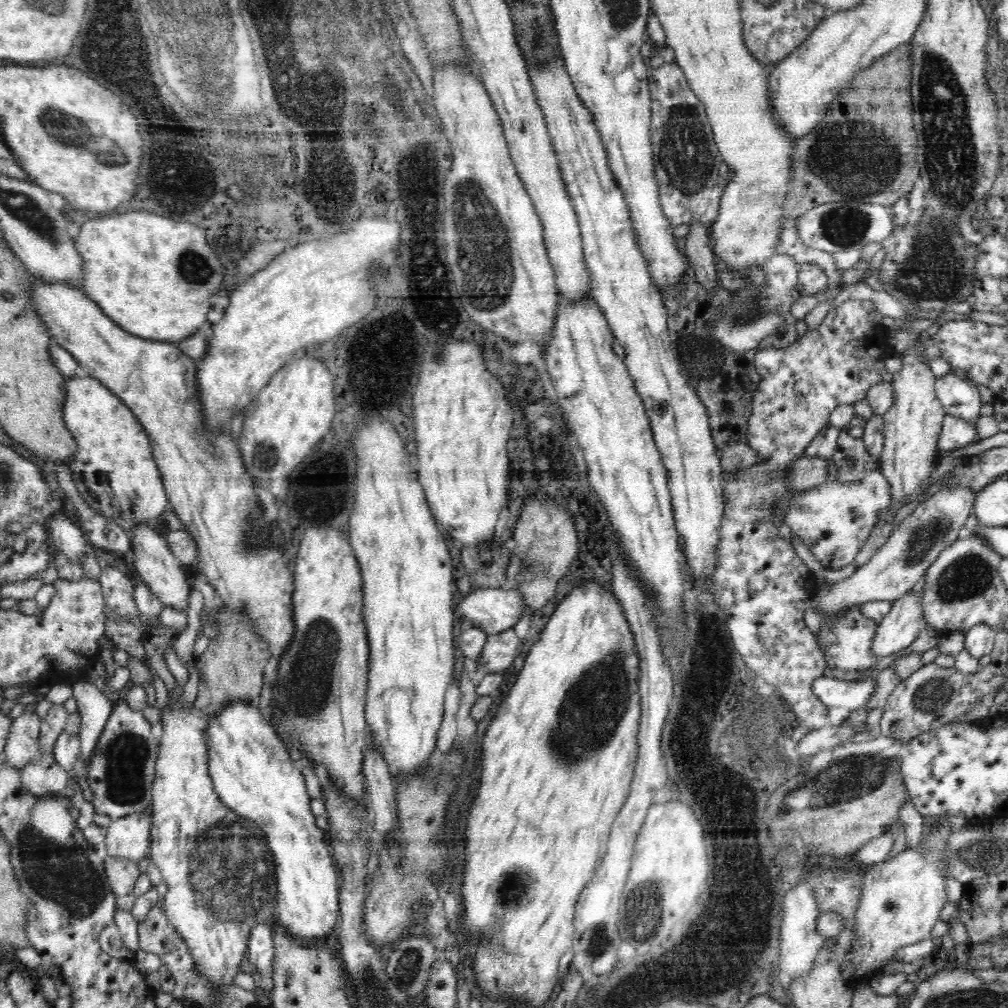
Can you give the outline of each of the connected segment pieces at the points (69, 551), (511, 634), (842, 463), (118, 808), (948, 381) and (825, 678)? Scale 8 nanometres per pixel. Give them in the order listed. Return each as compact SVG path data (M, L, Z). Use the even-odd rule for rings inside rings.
M55 514L48 520L52 550L62 551L70 560L81 562L88 554L88 540L84 531L74 522L66 518L65 514Z
M513 628L489 634L477 662L477 669L486 675L498 671L508 672L523 646L524 642L518 638Z
M845 430L838 437L836 450L830 455L836 468L836 480L849 483L866 478L879 462L868 453L861 438L850 436Z
M117 703L98 737L94 754L85 766L85 778L92 791L94 810L98 814L107 814L112 819L122 818L131 814L142 814L150 811L153 795L152 787L156 776L156 758L158 758L159 742L152 735L150 723L140 710L132 710L126 703Z
M949 372L937 378L935 393L947 415L977 422L983 403L972 380L960 379Z
M829 673L823 674L812 682L814 694L828 706L856 710L868 704L868 698L876 692L874 679L863 681L844 681Z

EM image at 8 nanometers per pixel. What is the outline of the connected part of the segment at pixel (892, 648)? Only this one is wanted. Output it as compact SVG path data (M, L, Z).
M925 577L913 591L893 602L890 612L878 623L872 644L873 656L879 659L908 648L925 625L920 598L924 593Z

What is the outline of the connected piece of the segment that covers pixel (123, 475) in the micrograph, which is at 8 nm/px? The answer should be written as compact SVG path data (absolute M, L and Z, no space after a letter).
M65 377L66 400L63 419L76 441L76 452L68 464L74 486L86 504L101 516L110 518L123 530L131 531L136 524L156 522L169 503L157 462L153 457L151 440L135 414L107 386L94 377Z

